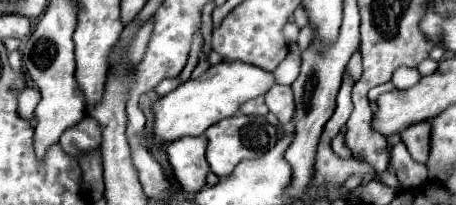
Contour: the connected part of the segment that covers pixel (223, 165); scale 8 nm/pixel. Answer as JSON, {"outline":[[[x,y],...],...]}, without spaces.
{"outline":[[[236,114],[232,118],[224,118],[218,124],[210,126],[206,130],[206,136],[210,140],[208,150],[206,150],[206,158],[210,164],[210,170],[216,176],[230,176],[230,172],[236,168],[236,164],[244,158],[258,158],[264,152],[268,152],[276,140],[276,128],[272,124],[268,124],[268,120],[264,116],[246,116],[246,114]]]}

